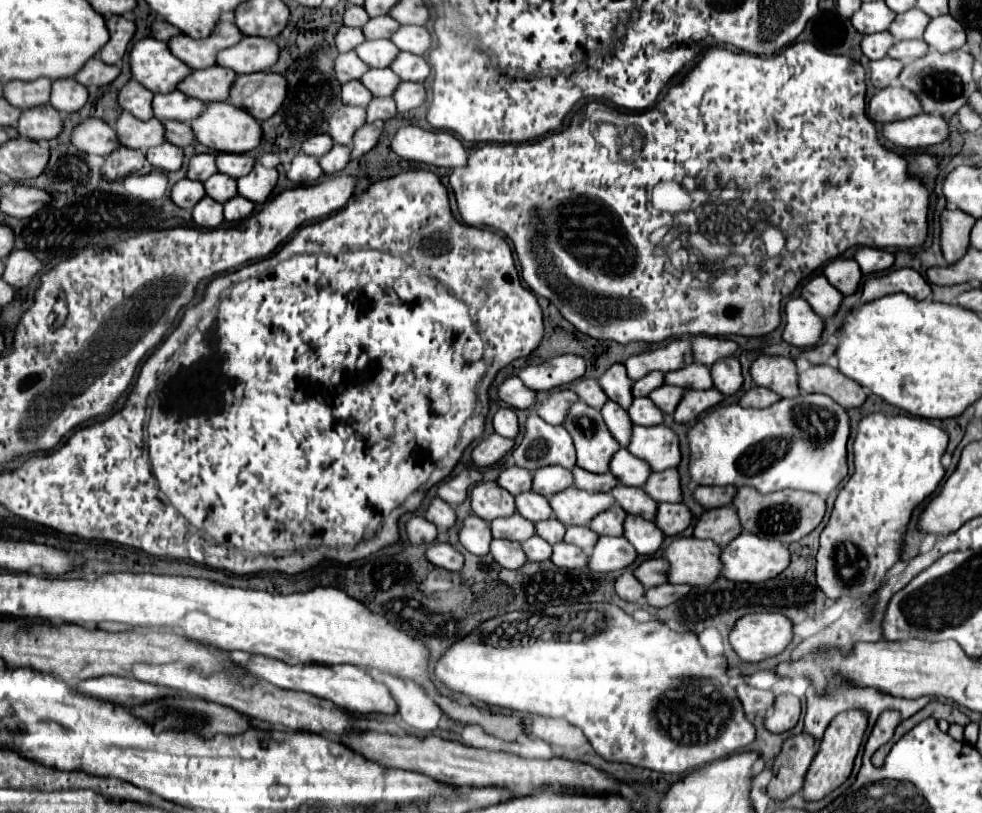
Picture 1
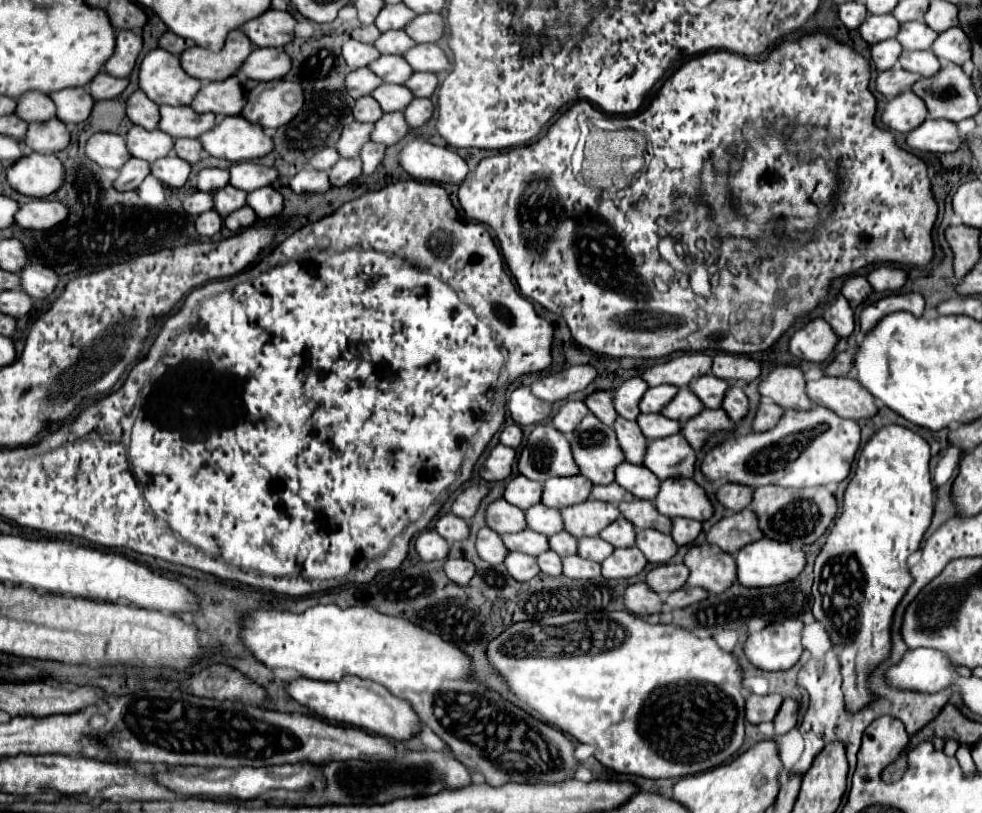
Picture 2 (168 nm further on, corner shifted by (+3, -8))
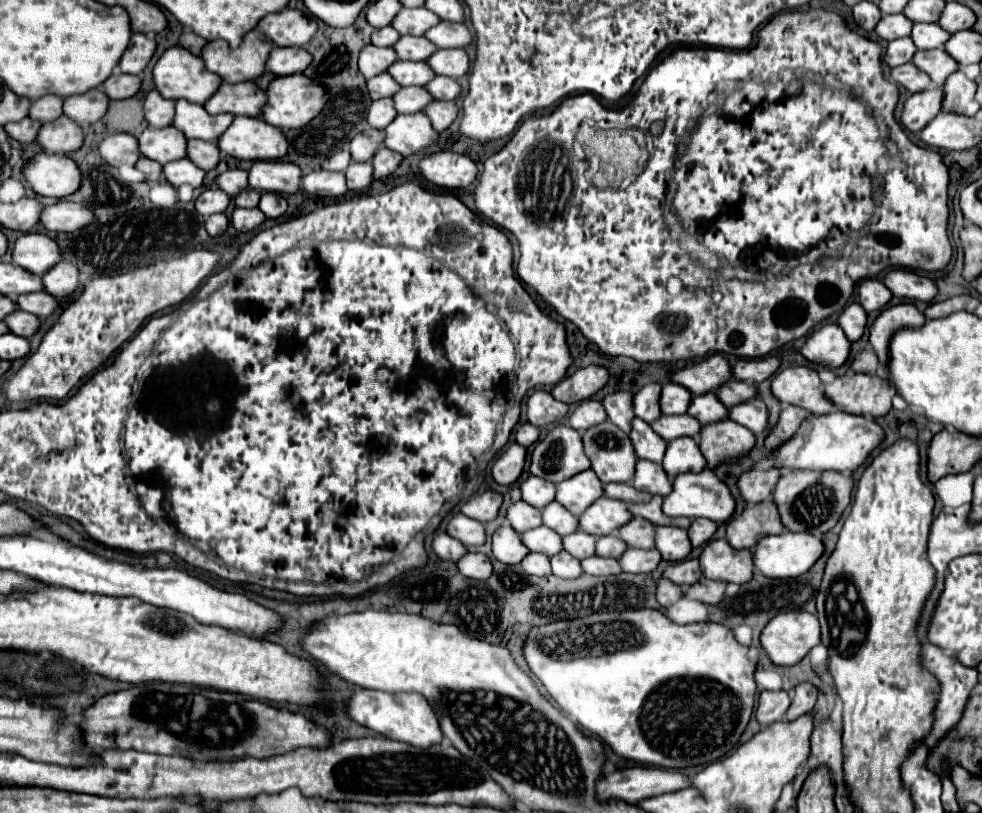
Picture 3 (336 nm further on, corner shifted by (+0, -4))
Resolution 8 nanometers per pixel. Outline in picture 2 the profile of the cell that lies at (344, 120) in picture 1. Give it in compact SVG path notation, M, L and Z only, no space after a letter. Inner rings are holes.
M360 122L348 124L342 130L342 136L336 144L336 150L340 152L340 156L342 158L358 158L362 146L370 140L372 128L374 128L374 124L360 124Z

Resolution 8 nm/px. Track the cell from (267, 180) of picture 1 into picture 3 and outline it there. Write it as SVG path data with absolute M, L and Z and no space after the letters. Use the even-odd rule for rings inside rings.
M267 192L261 196L259 200L259 210L267 216L267 218L279 218L285 214L287 210L287 200L275 192Z

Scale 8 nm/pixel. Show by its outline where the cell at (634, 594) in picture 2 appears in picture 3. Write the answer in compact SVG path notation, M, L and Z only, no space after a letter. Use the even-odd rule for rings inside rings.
M661 578L661 580L657 582L657 592L655 592L655 596L657 596L657 602L659 602L663 608L669 608L669 606L673 606L673 604L683 596L683 592L681 592L681 588L679 588L677 584Z

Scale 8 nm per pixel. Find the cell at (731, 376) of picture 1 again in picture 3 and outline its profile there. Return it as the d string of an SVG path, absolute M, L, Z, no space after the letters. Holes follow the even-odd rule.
M751 398L745 404L737 404L729 410L729 418L759 434L767 426L767 408L759 398Z

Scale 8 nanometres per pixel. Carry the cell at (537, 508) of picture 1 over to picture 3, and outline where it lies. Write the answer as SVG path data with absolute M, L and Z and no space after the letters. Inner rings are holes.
M559 502L547 504L545 508L541 508L541 514L543 514L543 524L555 530L559 536L565 536L577 530L577 518Z

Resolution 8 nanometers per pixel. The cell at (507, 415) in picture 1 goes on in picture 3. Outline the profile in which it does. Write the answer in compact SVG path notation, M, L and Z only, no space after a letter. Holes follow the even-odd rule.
M521 424L519 428L517 428L517 432L515 432L515 442L519 442L521 446L531 446L531 444L535 444L537 442L537 438L539 438L539 428L535 428L533 424Z

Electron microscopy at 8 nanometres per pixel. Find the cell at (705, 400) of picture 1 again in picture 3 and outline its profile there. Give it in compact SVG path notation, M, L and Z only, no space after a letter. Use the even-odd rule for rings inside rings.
M725 418L713 424L701 426L699 448L707 458L707 466L715 468L717 464L745 454L753 448L755 434L741 424Z

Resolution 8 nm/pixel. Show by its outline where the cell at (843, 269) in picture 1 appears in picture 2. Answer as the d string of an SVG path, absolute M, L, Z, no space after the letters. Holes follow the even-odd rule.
M852 276L842 286L842 294L846 296L846 300L850 302L852 308L860 306L872 292L874 290L872 290L872 286L868 284L868 280L864 276Z

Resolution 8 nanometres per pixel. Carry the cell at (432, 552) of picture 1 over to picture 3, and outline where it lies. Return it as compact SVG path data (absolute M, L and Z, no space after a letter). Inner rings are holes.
M467 552L459 562L457 562L457 570L467 576L467 578L475 578L475 580L485 580L491 576L493 566L489 562L489 556L479 554L479 552Z

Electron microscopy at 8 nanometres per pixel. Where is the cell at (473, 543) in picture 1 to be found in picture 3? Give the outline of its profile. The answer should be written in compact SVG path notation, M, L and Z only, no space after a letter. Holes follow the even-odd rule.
M499 526L493 534L493 556L503 564L519 564L529 552L511 526Z

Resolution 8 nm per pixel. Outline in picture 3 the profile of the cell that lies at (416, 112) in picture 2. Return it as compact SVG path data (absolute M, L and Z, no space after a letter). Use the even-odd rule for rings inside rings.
M433 100L431 104L427 104L427 108L423 108L423 112L429 116L433 128L437 132L445 130L457 116L457 106L453 102L441 102L441 100Z

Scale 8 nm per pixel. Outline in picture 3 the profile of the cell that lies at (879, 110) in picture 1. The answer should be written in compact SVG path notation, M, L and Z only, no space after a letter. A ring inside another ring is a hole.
M929 88L923 92L911 94L903 104L901 124L911 132L923 130L933 120L933 116L941 112L941 100L943 100L941 88Z

